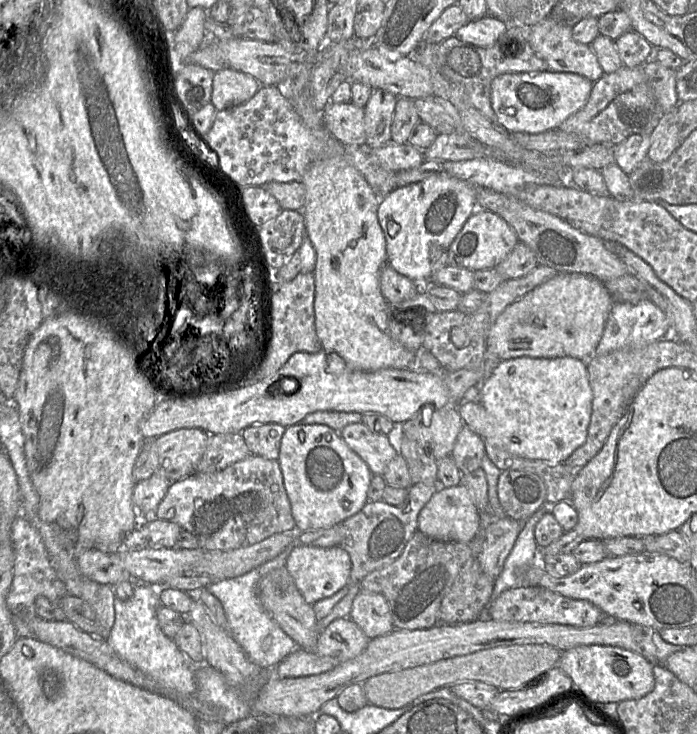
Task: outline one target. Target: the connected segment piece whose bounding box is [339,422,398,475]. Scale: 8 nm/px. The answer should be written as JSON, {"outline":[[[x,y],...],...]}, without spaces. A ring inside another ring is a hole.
{"outline":[[[361,422],[347,425],[339,433],[349,448],[366,462],[372,475],[382,475],[388,463],[398,454],[388,435],[374,433]]]}

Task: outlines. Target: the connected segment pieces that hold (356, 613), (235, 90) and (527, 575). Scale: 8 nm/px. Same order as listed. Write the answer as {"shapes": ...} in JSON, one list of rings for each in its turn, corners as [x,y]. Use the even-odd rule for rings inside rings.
{"shapes":[[[[360,590],[353,600],[349,618],[369,639],[385,635],[394,629],[388,602],[379,593]]],[[[233,68],[214,72],[211,102],[217,111],[240,105],[252,98],[260,87],[251,75]]],[[[546,502],[523,524],[501,573],[494,581],[491,600],[508,589],[538,586],[544,569],[541,565],[540,549],[535,541],[534,529],[549,508],[550,505]]]]}

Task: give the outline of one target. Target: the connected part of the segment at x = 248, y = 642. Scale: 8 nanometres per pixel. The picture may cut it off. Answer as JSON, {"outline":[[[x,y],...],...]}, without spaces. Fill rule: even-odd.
{"outline":[[[289,545],[272,560],[241,576],[214,581],[207,587],[207,590],[220,600],[226,615],[229,632],[233,638],[247,657],[262,669],[276,666],[298,648],[294,640],[281,629],[264,609],[258,597],[258,585],[262,577],[276,568],[285,566],[293,546]]]}

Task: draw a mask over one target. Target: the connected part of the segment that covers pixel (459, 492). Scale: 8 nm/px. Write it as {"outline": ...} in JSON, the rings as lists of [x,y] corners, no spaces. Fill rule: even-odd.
{"outline":[[[463,483],[452,487],[439,487],[421,509],[417,528],[435,540],[469,543],[480,530],[480,512]]]}

